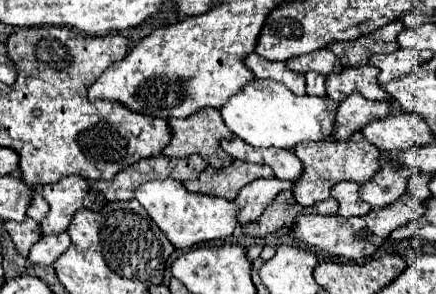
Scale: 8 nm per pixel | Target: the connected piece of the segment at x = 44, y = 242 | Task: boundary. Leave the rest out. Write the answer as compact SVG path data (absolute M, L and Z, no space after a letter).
M67 233L61 235L43 235L39 239L39 243L35 243L27 255L29 261L37 263L37 265L53 265L63 251L69 247L71 239Z

